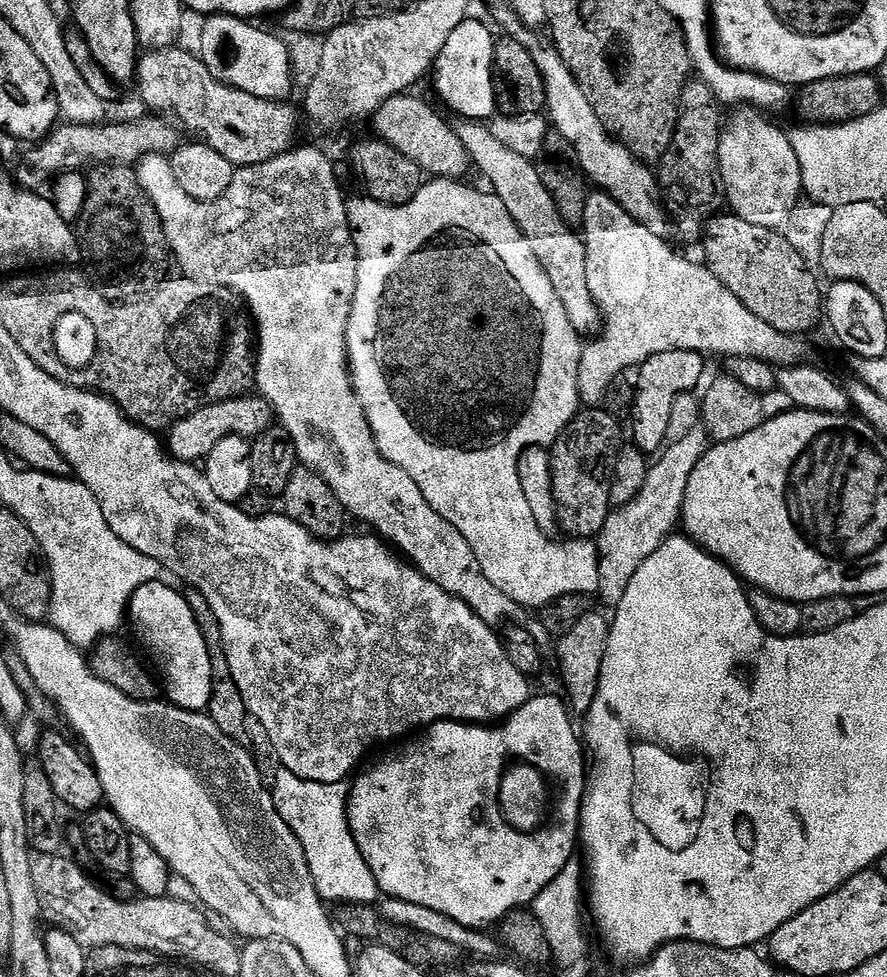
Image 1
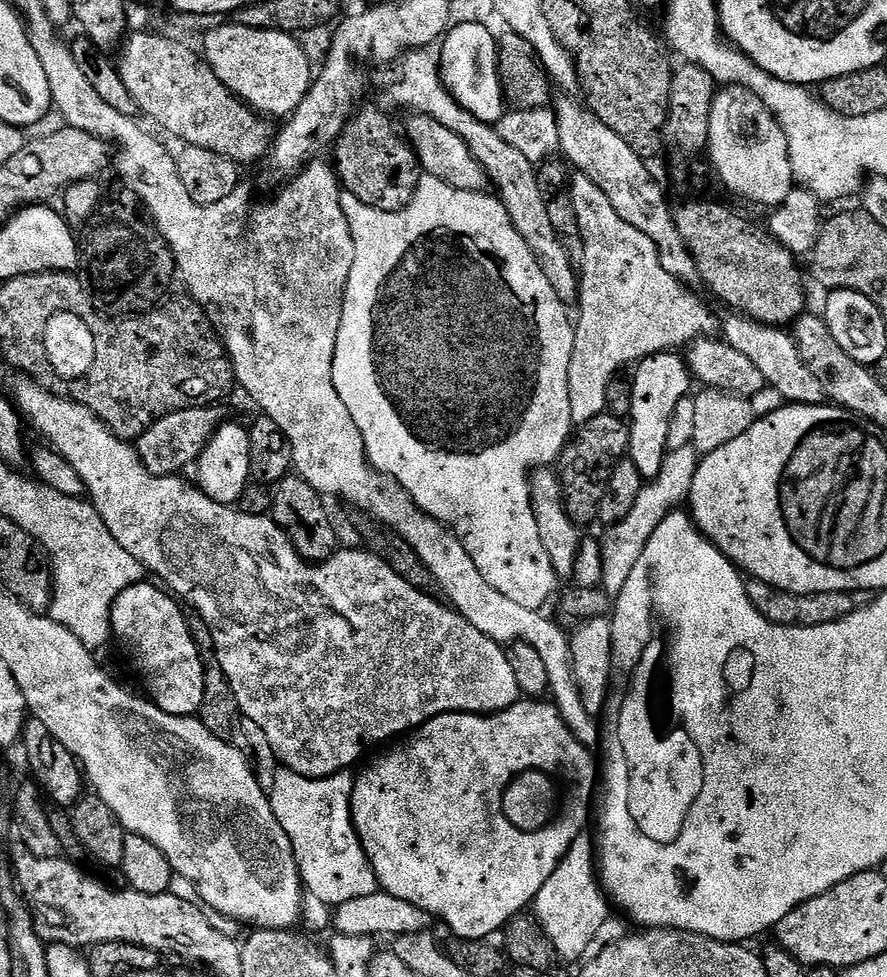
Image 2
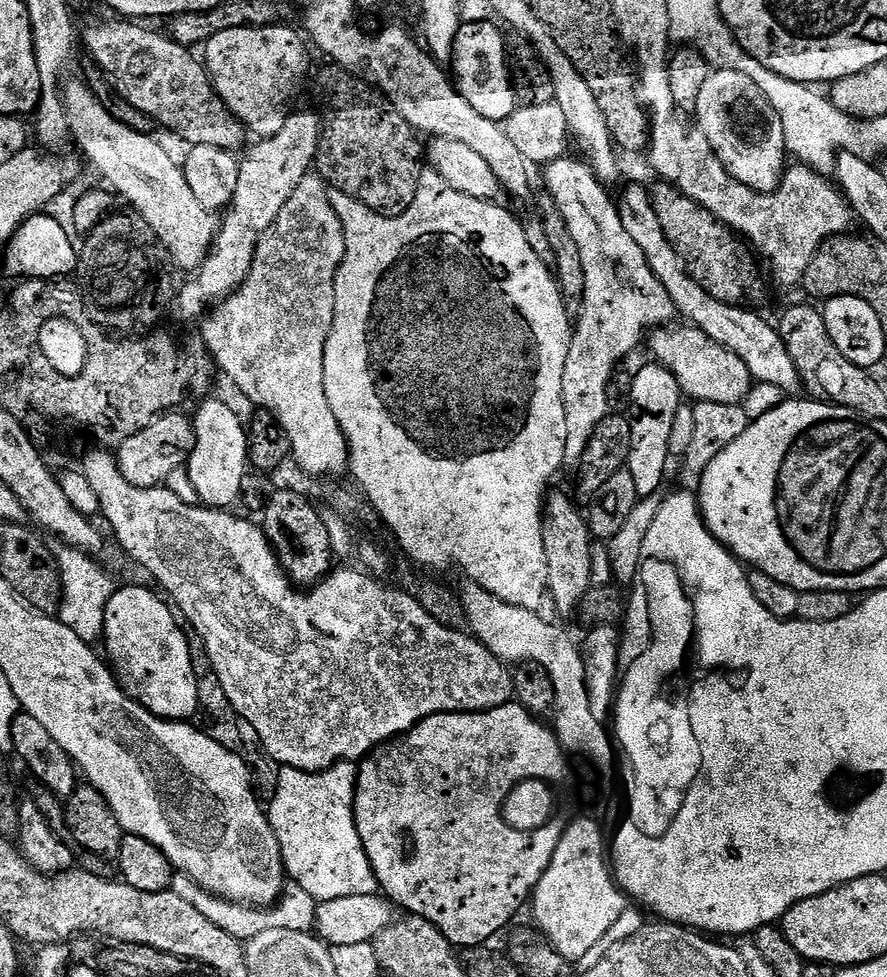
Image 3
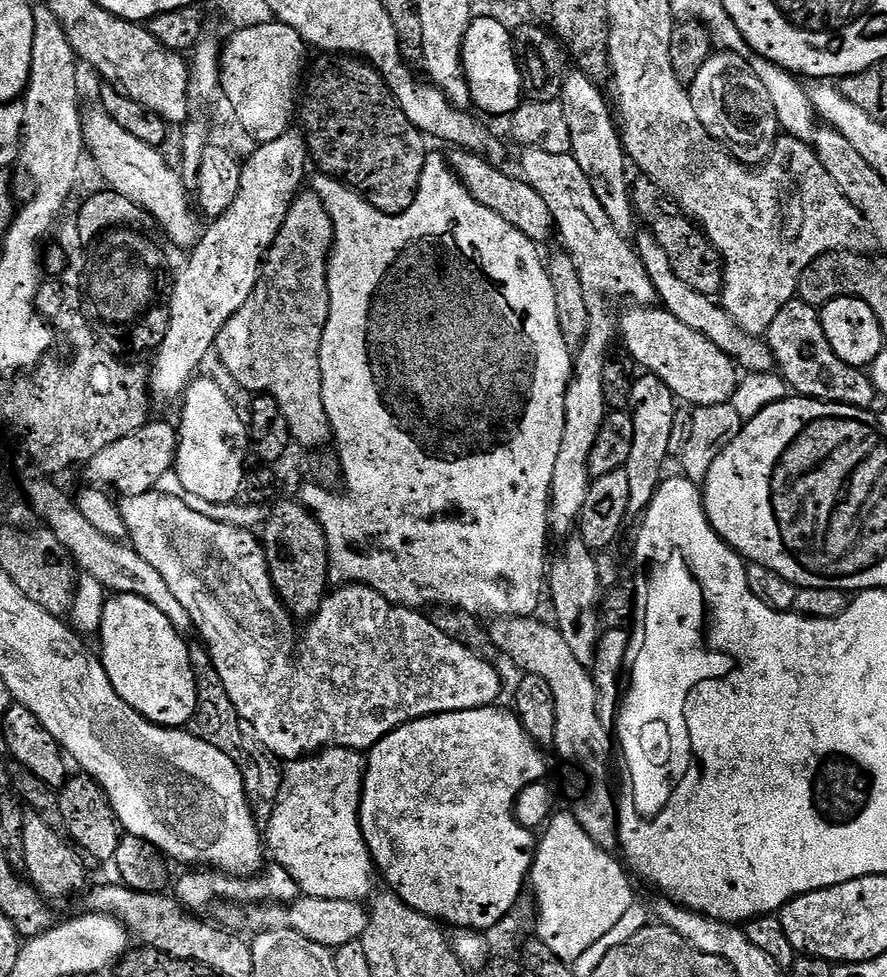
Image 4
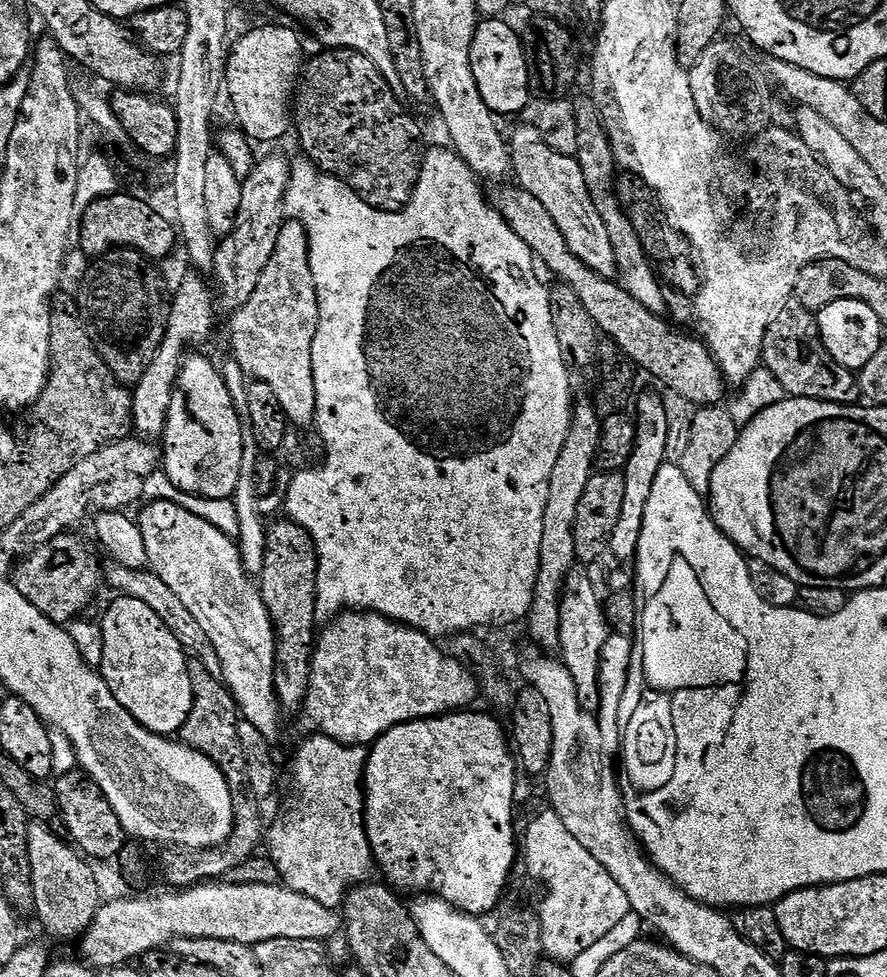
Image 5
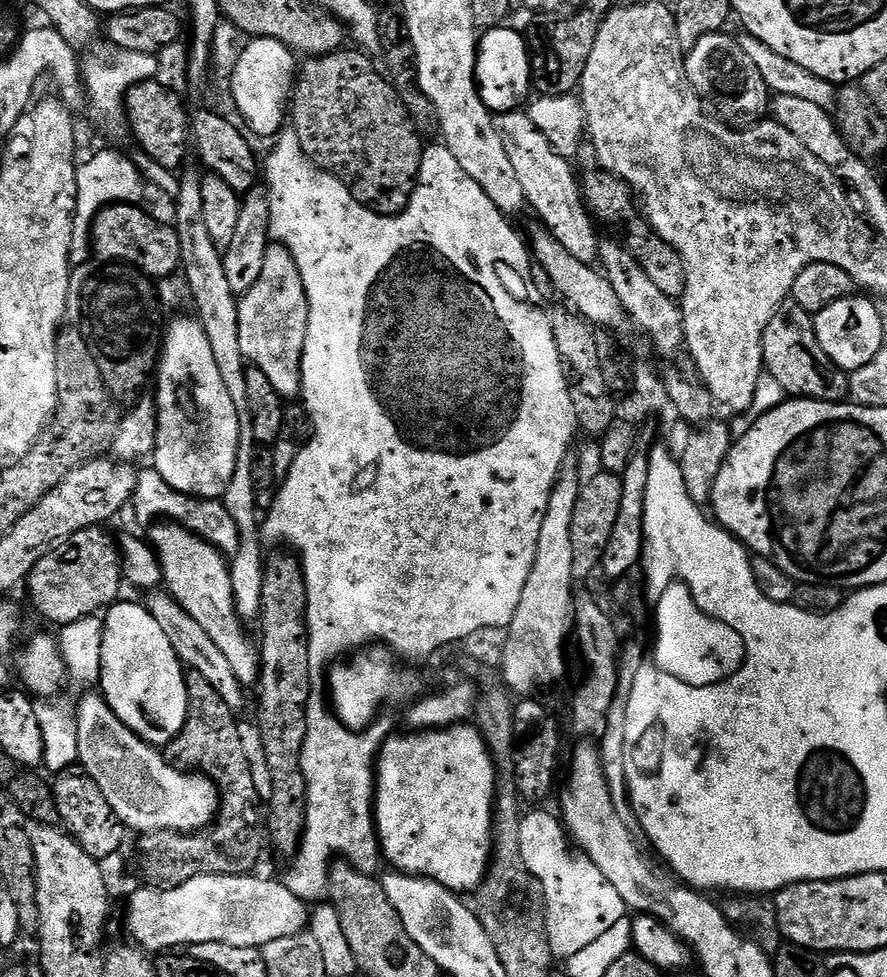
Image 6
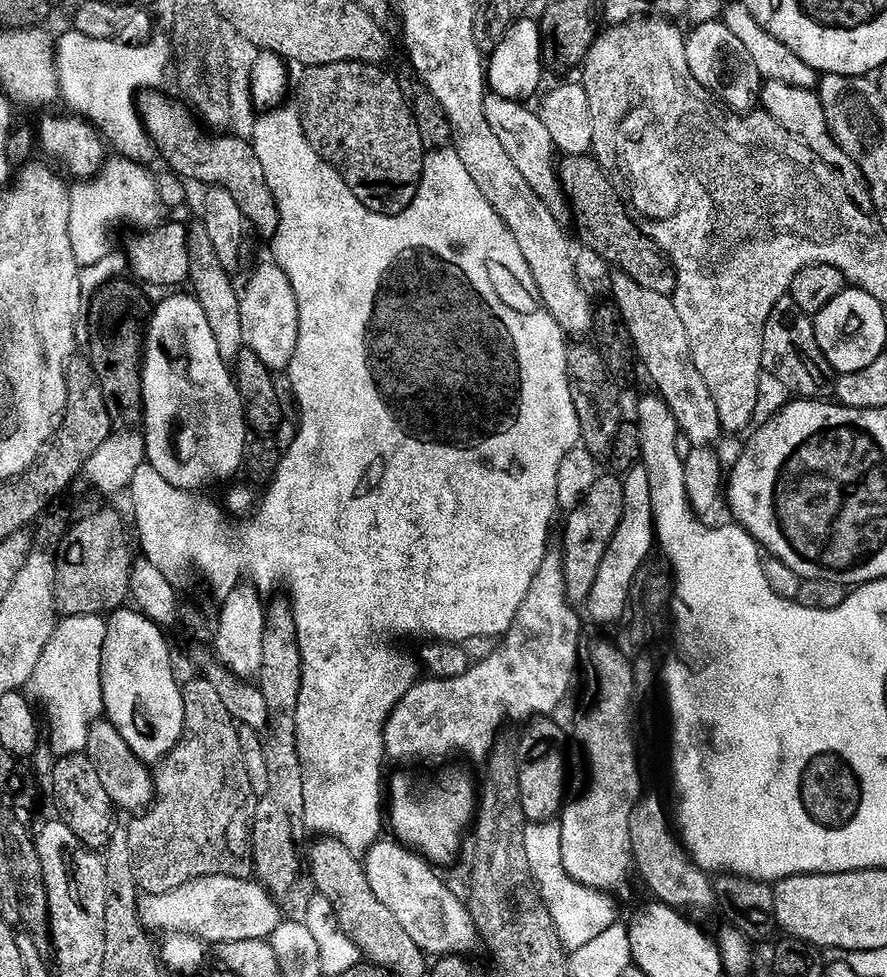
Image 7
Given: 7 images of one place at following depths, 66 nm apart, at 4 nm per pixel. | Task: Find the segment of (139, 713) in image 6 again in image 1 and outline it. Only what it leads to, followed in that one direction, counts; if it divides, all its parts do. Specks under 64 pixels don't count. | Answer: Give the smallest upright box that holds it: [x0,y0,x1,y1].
[126,579,212,712]

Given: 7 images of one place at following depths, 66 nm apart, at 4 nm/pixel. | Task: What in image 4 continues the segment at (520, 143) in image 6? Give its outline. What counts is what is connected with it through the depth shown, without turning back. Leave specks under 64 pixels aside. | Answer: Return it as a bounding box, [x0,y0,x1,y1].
[522,148,658,305]

